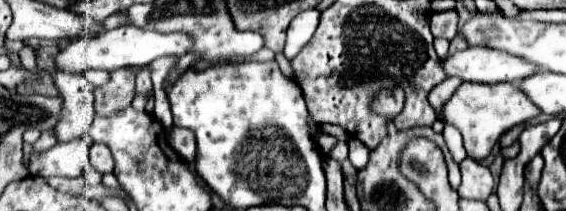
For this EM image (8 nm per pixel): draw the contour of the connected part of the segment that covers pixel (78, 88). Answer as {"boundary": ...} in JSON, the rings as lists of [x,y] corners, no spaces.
{"boundary":[[[53,72],[53,78],[63,96],[61,118],[55,126],[57,140],[63,142],[87,134],[95,118],[95,96],[91,82],[81,74],[69,72]]]}

